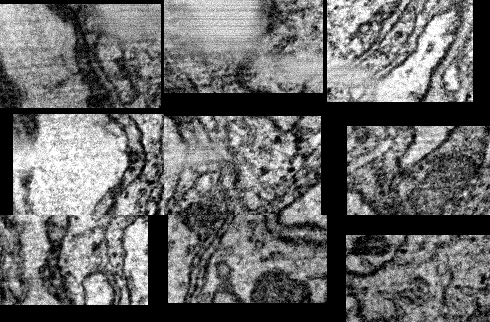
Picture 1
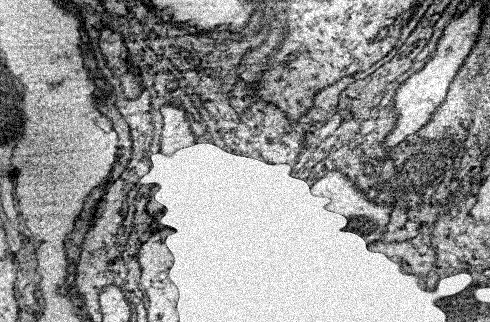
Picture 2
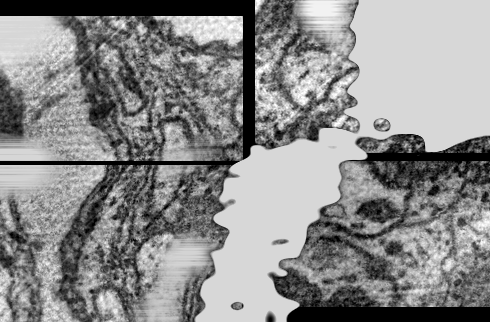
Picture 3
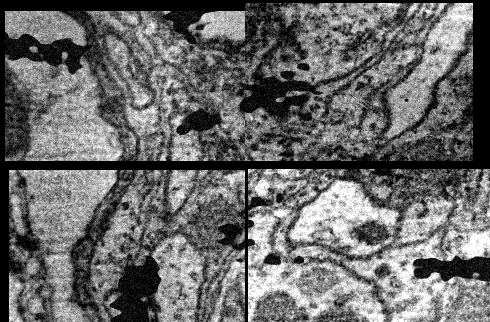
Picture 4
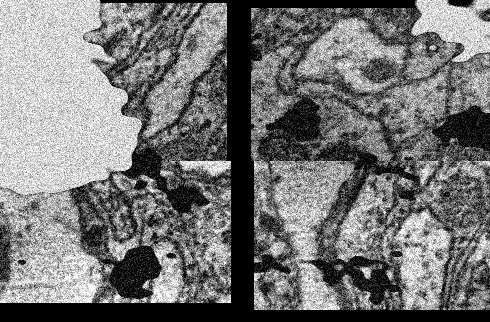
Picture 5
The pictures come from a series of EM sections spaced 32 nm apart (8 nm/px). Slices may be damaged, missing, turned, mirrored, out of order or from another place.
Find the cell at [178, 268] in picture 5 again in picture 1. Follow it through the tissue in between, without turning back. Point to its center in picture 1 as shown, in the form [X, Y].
[169, 151]

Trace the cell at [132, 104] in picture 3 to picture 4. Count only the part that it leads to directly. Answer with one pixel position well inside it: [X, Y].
[142, 95]

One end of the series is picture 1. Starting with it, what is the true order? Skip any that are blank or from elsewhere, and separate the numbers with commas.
1, 2, 3, 4, 5

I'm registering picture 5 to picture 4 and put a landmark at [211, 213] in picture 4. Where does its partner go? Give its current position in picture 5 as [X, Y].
[456, 191]

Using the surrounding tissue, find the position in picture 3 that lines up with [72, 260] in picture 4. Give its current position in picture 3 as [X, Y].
[61, 255]

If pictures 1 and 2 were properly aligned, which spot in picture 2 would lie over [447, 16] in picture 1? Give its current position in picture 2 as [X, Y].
[464, 22]

